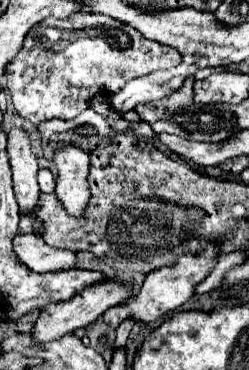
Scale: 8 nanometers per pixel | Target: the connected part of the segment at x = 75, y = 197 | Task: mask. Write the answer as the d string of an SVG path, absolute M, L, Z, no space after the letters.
M67 146L55 154L55 166L59 170L55 196L73 218L85 218L91 190L87 182L89 154L81 148Z

